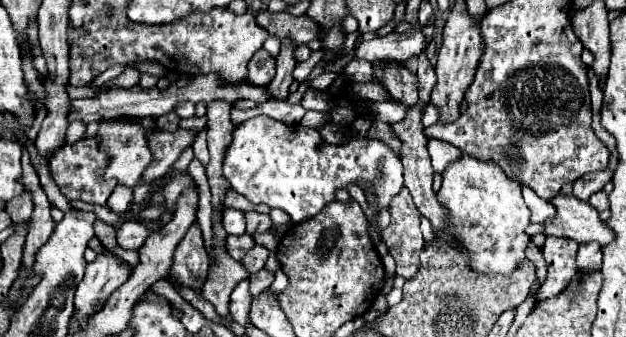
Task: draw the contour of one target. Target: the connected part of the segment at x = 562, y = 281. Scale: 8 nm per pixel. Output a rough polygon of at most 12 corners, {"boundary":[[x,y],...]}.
{"boundary":[[546,237],[548,277],[538,299],[558,295],[578,273],[579,244]]}

